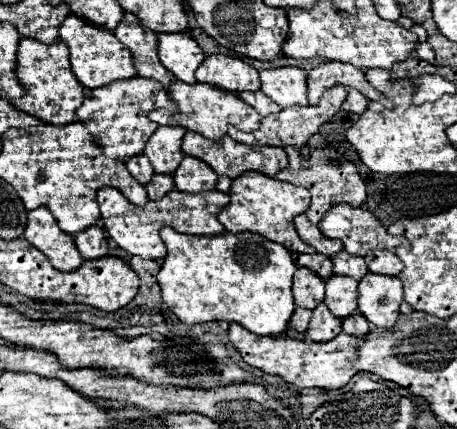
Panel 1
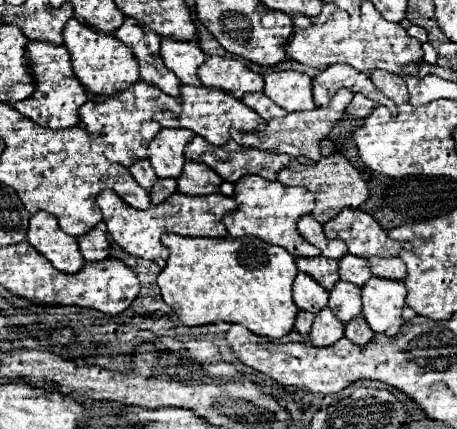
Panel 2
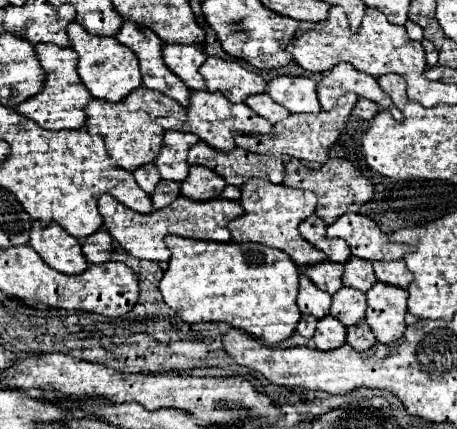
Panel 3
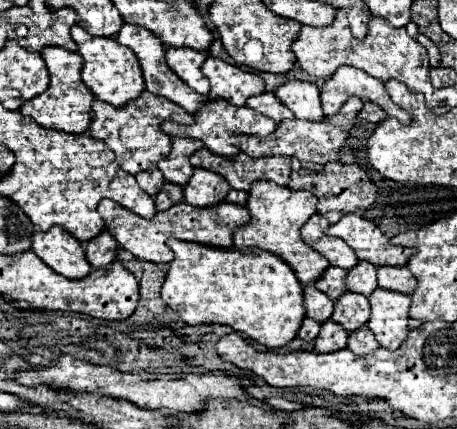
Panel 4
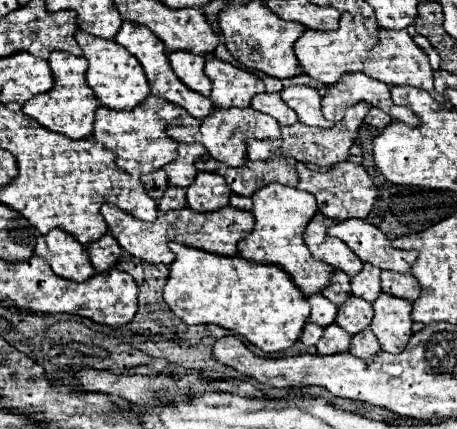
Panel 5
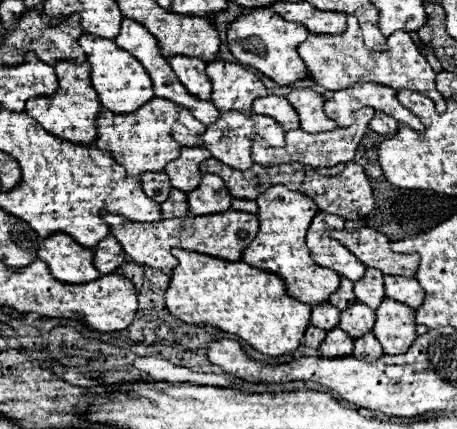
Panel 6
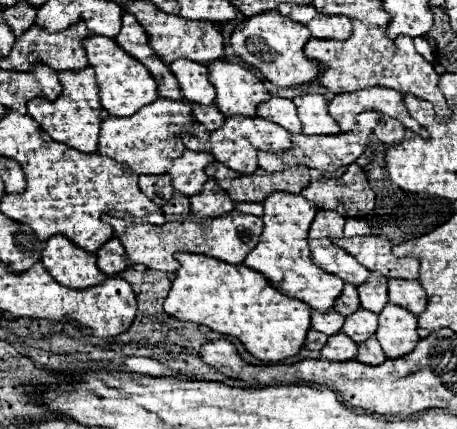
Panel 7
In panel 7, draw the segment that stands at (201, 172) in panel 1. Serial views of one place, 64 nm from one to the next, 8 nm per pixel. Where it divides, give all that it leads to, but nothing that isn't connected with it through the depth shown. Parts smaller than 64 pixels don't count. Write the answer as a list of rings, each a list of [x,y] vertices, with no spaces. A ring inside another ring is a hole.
[[[208,178],[202,192],[190,196],[192,214],[200,218],[212,218],[212,216],[224,216],[234,208],[234,202],[230,196],[216,184],[216,180]]]

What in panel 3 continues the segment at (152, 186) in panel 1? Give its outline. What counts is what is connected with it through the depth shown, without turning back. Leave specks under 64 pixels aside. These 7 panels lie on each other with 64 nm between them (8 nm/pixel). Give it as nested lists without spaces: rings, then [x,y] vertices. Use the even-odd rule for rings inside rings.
[[[160,180],[160,184],[158,184],[156,190],[152,192],[154,208],[164,208],[164,206],[168,206],[174,198],[178,198],[178,194],[180,194],[180,184],[178,184],[178,182]]]

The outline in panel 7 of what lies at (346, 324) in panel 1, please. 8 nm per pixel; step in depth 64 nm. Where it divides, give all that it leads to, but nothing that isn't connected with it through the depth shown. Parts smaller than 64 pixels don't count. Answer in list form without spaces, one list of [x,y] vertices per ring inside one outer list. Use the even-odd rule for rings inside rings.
[[[370,336],[364,344],[358,344],[358,354],[356,354],[356,360],[358,362],[364,362],[364,364],[382,364],[386,360],[386,354],[382,350],[382,346],[378,344],[376,336]]]

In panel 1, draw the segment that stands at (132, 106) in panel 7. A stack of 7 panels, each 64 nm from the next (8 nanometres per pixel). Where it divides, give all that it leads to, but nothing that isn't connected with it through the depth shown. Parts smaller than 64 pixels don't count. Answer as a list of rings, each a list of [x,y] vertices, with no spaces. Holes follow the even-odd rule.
[[[70,14],[64,18],[64,22],[60,26],[60,40],[70,48],[72,72],[80,80],[80,84],[86,88],[98,88],[98,86],[106,86],[114,80],[136,76],[128,48],[124,48],[120,44],[120,40],[116,40],[114,32],[108,28],[94,26],[94,24],[86,22],[84,18]]]

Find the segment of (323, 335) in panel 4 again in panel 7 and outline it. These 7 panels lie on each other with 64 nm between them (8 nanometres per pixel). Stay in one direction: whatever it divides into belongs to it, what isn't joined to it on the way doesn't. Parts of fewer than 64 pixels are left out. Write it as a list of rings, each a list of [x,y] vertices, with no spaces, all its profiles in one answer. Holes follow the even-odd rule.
[[[338,332],[336,336],[328,338],[328,342],[320,350],[320,354],[322,354],[322,358],[332,360],[332,362],[344,362],[344,360],[356,358],[356,348],[358,348],[356,342],[348,340],[348,336],[344,336],[344,332]]]

